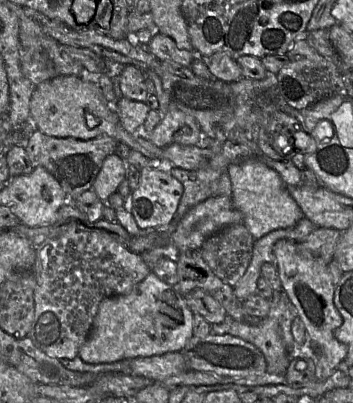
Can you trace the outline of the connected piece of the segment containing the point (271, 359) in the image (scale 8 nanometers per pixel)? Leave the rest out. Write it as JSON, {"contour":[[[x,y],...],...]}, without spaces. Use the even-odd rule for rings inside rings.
{"contour":[[[277,291],[270,299],[270,311],[266,318],[257,323],[249,323],[237,321],[228,316],[222,323],[212,325],[212,334],[229,334],[252,343],[262,352],[266,359],[266,372],[284,374],[290,362],[284,343],[288,346],[288,351],[295,352],[298,350],[298,345],[291,332],[294,317],[297,317],[297,311],[288,301],[288,297],[283,291]]]}

